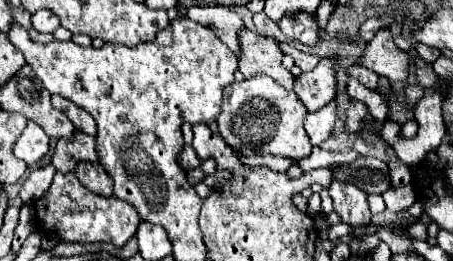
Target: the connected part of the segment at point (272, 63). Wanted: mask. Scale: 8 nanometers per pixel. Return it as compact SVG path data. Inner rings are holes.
M240 30L238 34L242 54L238 56L238 70L244 78L266 74L276 84L282 84L286 90L294 88L294 76L282 66L282 50L278 50L278 40L258 36L250 30Z

